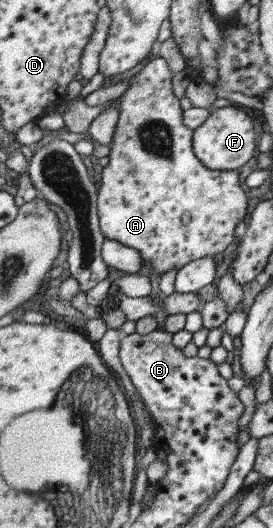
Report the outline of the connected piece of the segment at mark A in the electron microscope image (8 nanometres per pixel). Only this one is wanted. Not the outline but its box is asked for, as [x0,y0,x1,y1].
[98,52,247,275]

